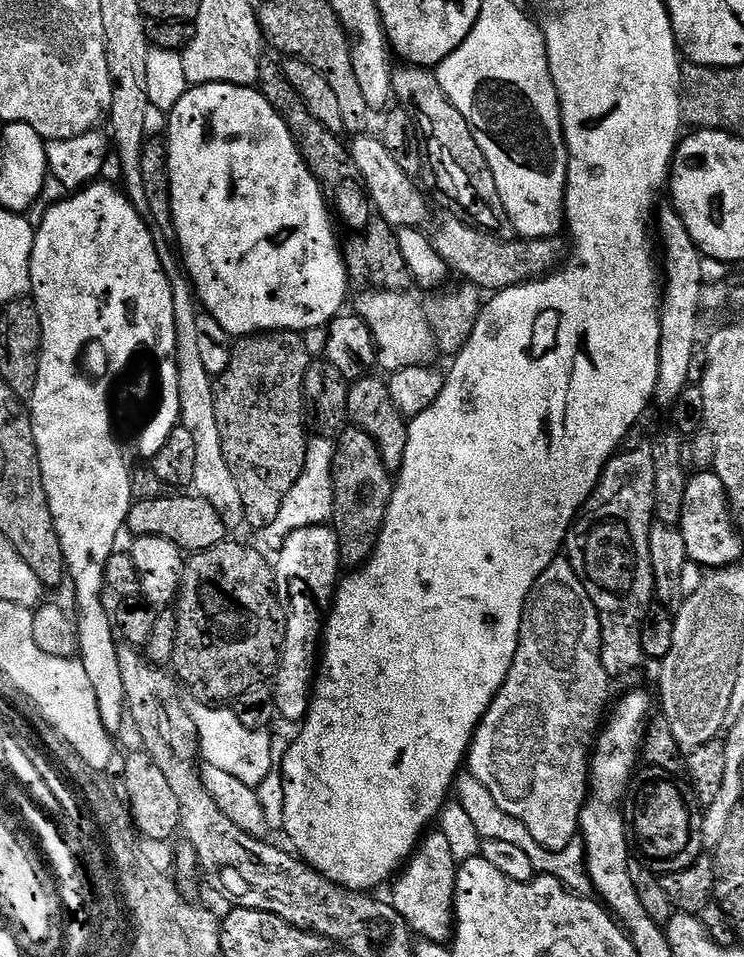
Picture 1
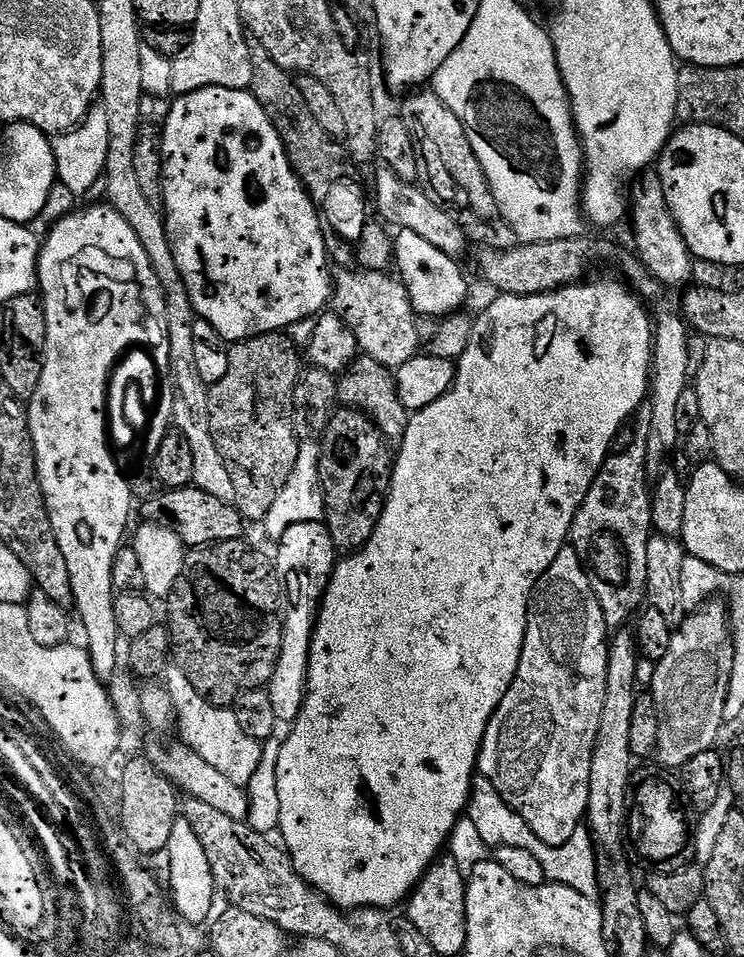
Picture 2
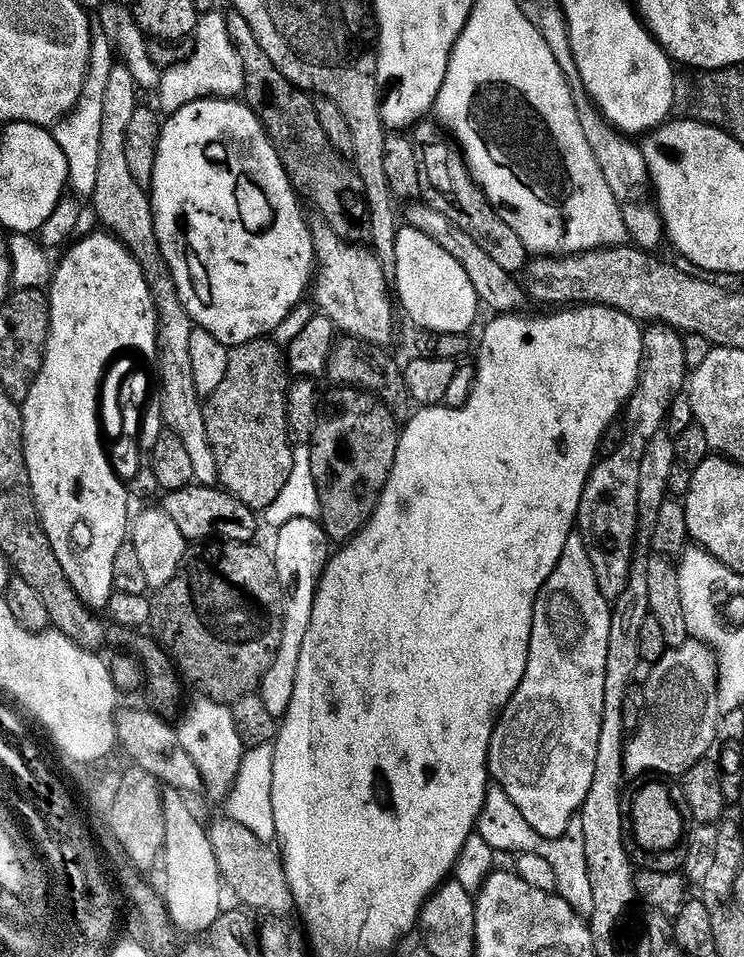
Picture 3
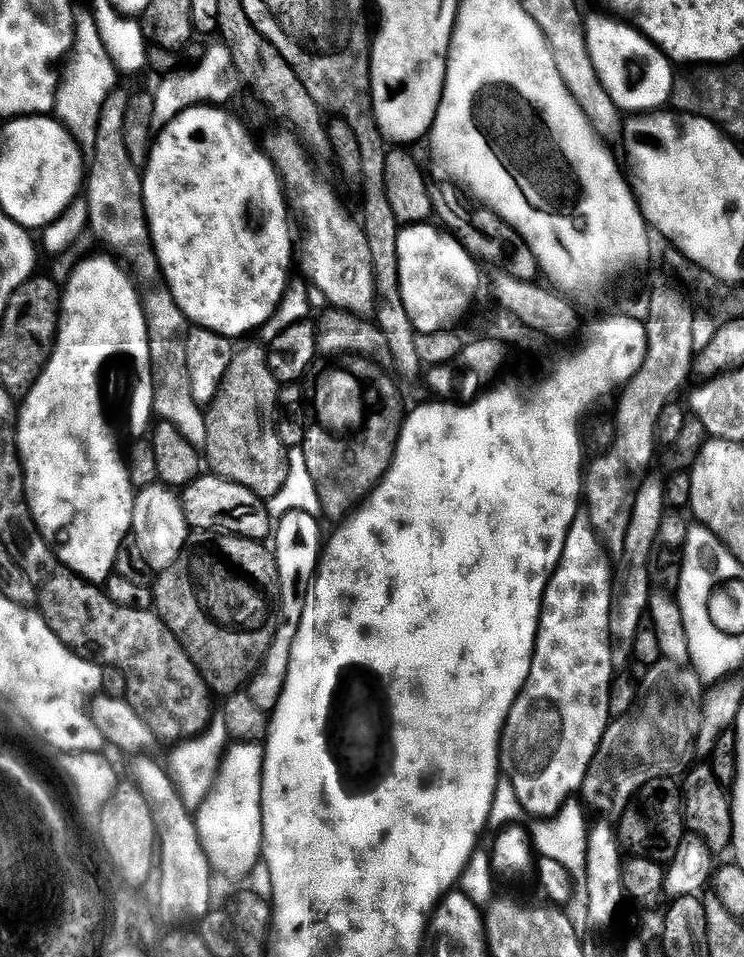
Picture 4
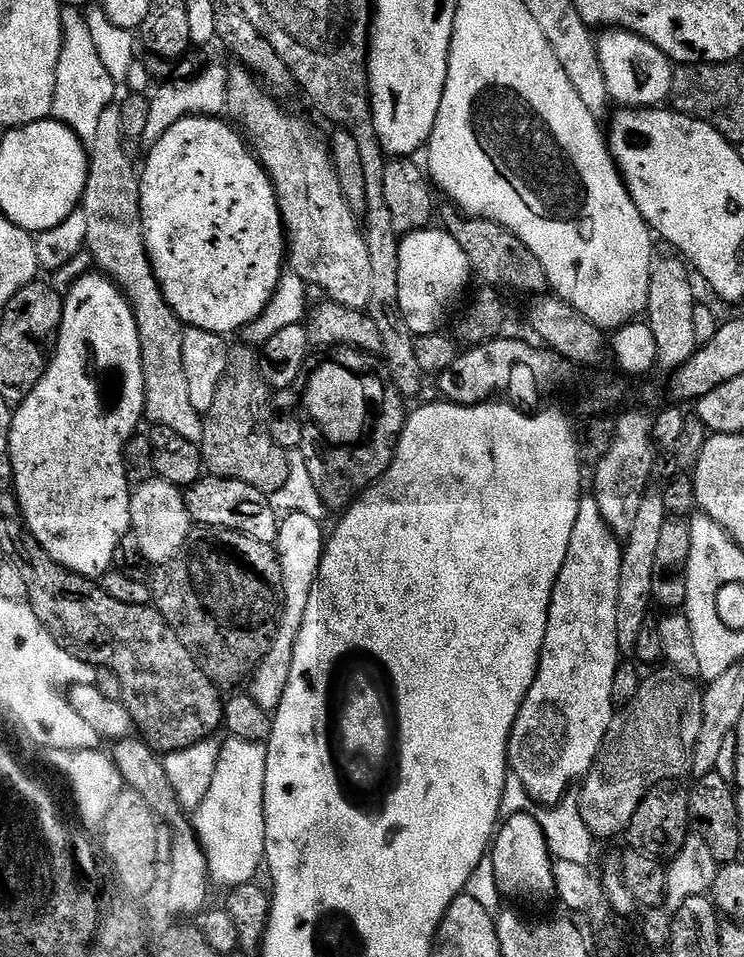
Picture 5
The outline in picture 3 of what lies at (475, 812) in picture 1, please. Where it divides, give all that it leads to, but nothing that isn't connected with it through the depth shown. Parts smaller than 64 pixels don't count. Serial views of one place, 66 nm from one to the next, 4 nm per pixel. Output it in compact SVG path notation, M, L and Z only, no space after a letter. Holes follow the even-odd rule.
M492 782L489 783L480 816L476 819L475 831L482 838L486 838L486 843L498 854L529 852L546 858L557 876L558 895L580 916L590 918L594 914L594 889L590 886L590 874L586 866L586 838L582 838L582 822L579 818L570 822L568 832L562 838L557 840L542 838L542 834L538 834L538 830L534 830L534 826L530 826L530 822L522 818L518 806L510 802L503 786Z

